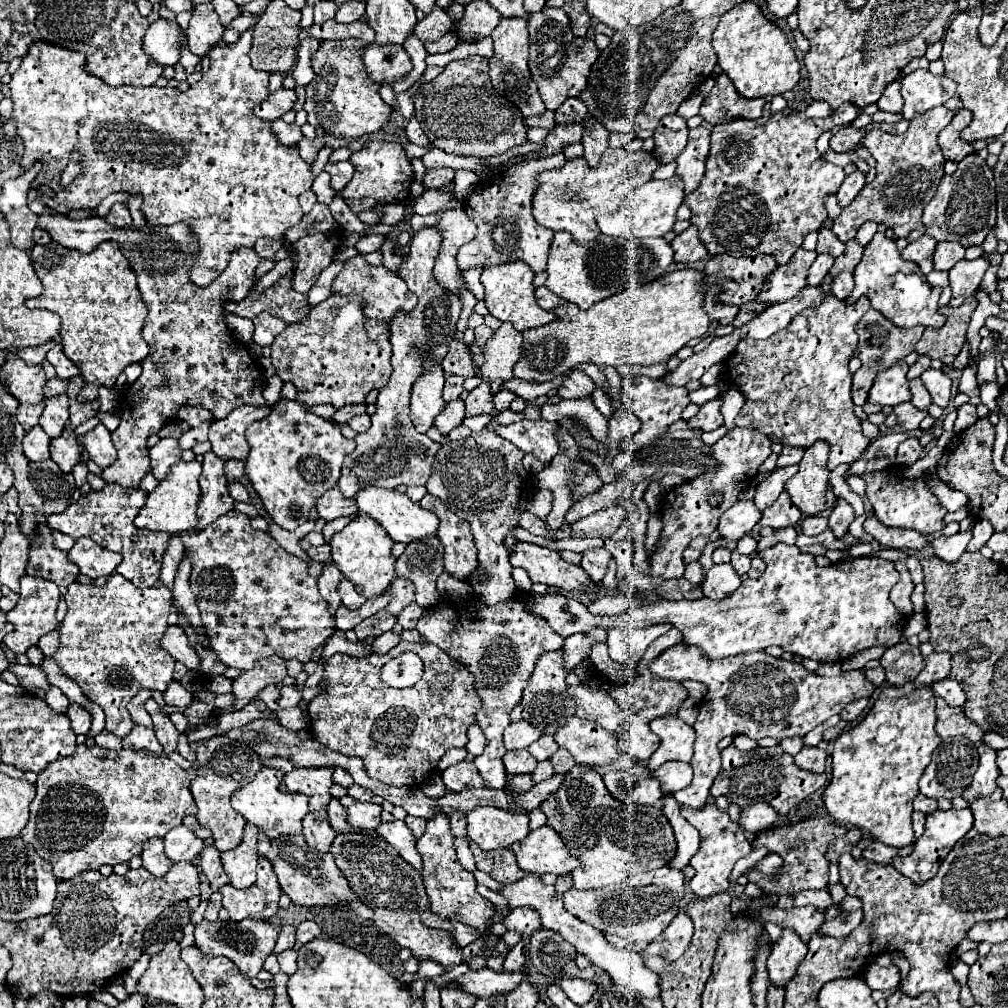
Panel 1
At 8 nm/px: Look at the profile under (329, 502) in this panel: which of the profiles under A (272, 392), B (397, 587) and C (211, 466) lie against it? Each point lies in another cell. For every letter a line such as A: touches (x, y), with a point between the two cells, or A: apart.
A: apart
B: apart
C: apart

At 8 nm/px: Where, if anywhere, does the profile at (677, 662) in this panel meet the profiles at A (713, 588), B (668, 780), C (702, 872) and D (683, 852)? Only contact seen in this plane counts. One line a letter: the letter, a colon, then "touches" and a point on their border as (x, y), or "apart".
A: apart
B: touches (690, 780)
C: touches (692, 807)
D: touches (675, 799)

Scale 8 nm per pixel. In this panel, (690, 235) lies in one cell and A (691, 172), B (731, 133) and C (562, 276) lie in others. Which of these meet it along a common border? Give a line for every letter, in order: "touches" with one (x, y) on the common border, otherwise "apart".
A: apart
B: touches (699, 237)
C: touches (672, 251)

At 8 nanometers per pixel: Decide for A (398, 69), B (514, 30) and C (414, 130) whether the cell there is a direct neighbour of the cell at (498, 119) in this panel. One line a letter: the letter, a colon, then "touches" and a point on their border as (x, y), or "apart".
A: apart
B: touches (501, 93)
C: touches (423, 129)

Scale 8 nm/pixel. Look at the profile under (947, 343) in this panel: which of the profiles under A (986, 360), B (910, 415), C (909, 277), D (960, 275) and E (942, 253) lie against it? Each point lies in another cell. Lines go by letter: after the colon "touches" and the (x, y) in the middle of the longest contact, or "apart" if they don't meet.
A: apart
B: apart
C: touches (935, 328)
D: touches (964, 300)
E: apart

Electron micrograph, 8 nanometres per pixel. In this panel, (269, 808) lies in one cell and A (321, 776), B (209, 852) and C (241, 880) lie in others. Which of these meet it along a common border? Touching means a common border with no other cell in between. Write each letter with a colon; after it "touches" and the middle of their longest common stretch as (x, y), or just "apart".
A: touches (294, 792)
B: apart
C: touches (254, 825)

